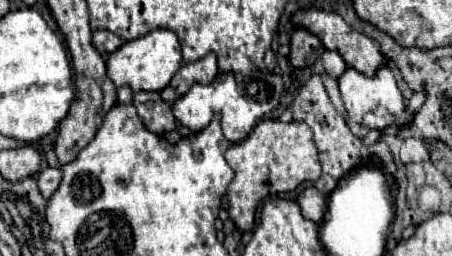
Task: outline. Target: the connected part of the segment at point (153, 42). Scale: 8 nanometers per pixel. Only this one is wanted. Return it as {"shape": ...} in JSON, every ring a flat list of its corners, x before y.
{"shape":[[154,30,140,38,134,38,130,42,124,42,118,50,114,50,106,60,106,72,108,78,120,86,130,86,132,92,160,92,164,86,168,86,172,74,182,66,182,52,180,42,176,34,170,30]]}

